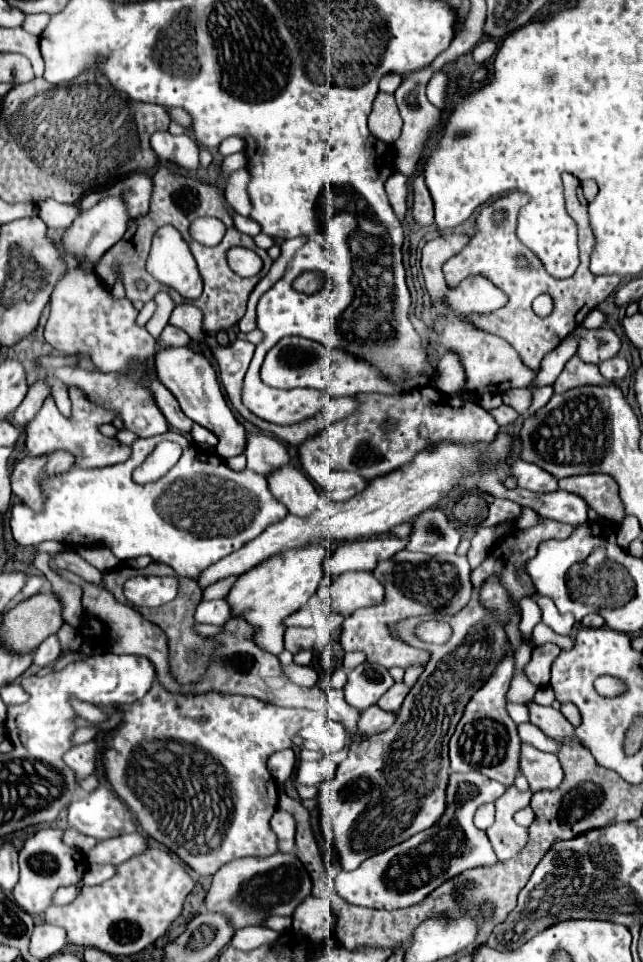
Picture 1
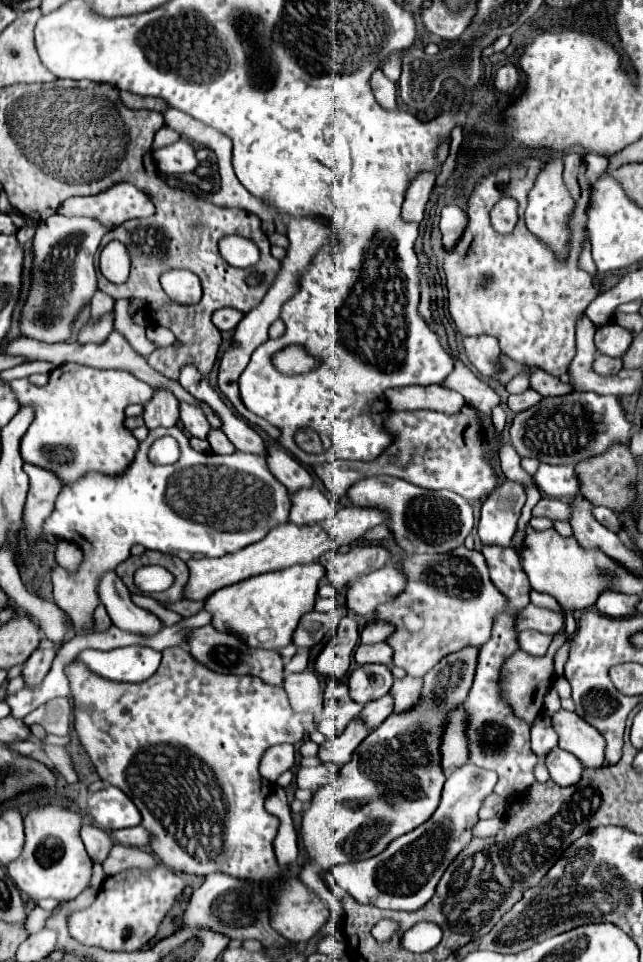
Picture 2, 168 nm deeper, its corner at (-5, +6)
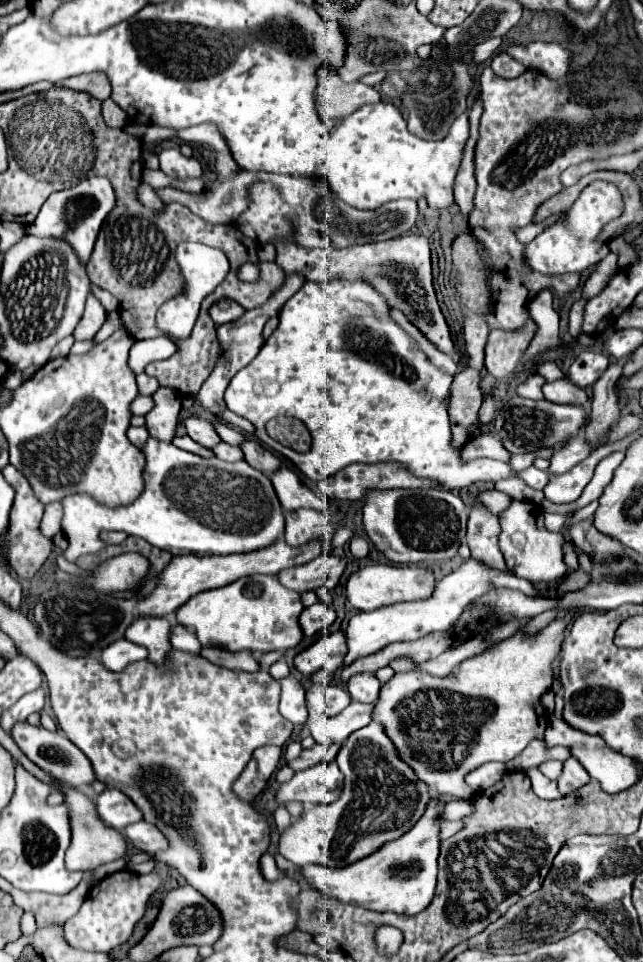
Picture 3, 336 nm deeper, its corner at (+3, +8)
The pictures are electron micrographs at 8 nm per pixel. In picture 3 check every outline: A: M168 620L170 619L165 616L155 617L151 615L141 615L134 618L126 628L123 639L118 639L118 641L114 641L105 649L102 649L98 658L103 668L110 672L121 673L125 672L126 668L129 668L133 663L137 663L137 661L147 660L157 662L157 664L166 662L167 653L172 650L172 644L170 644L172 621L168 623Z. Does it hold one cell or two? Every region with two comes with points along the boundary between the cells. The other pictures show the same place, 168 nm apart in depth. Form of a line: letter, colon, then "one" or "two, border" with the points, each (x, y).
A: two, border (124, 638), (143, 646), (148, 651), (148, 659)

